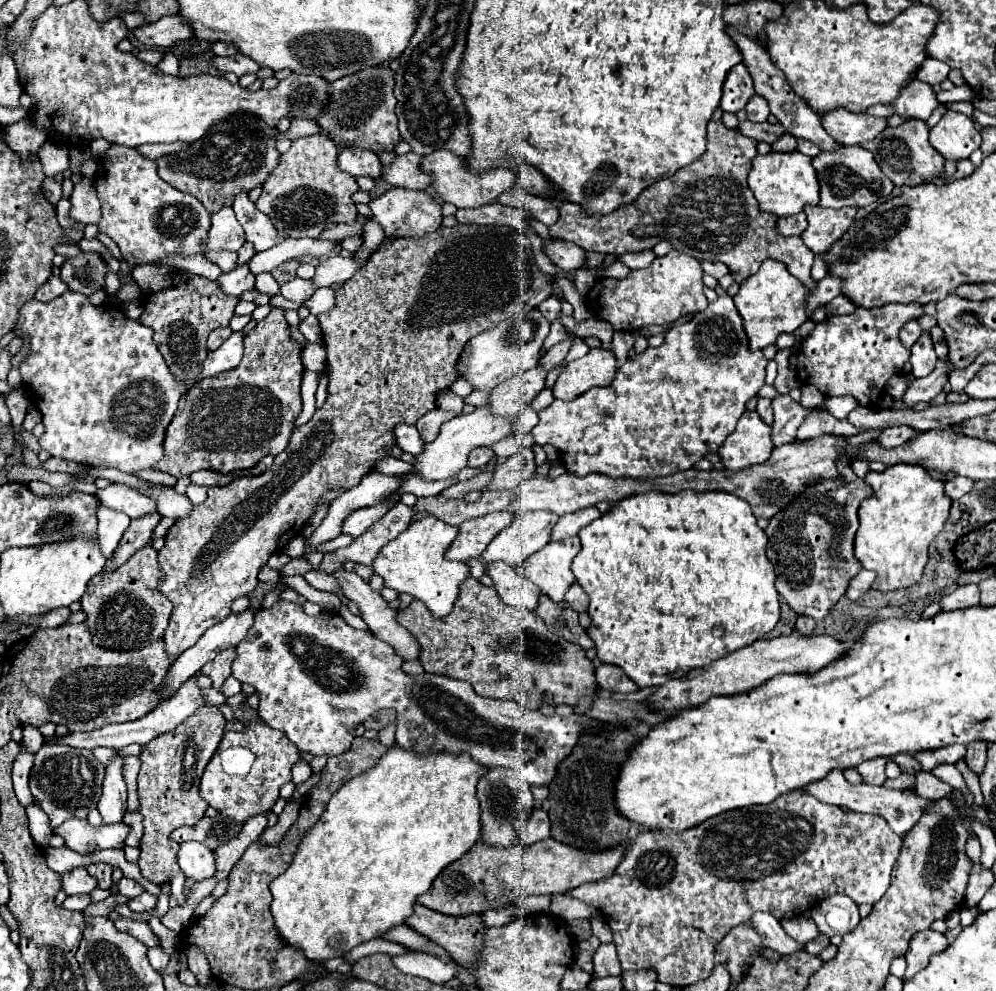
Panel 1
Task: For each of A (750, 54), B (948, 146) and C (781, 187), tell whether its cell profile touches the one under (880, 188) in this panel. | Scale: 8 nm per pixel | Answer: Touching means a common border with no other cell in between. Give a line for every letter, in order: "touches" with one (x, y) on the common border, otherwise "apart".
A: touches (832, 149)
B: apart
C: touches (816, 180)

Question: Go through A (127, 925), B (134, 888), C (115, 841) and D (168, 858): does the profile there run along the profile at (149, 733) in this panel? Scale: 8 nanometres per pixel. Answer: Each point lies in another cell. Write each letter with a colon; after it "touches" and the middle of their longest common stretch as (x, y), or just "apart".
A: apart
B: apart
C: apart
D: touches (176, 727)

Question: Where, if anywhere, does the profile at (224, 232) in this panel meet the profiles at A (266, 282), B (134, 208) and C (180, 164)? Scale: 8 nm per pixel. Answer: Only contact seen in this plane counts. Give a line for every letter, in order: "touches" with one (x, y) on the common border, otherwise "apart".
A: apart
B: touches (207, 232)
C: touches (221, 208)

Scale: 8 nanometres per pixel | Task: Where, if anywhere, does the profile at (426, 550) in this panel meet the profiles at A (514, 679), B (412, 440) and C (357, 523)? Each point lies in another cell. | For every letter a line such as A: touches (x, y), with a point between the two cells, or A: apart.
A: touches (453, 605)
B: apart
C: apart

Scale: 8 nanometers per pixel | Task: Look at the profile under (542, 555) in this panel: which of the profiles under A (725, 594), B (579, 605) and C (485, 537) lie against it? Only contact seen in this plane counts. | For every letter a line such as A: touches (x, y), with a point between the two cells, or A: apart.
A: touches (574, 557)
B: touches (567, 590)
C: apart

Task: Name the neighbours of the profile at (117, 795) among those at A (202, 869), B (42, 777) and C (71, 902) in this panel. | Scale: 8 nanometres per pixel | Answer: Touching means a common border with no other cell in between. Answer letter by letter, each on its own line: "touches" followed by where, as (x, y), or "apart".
A: apart
B: touches (101, 786)
C: apart

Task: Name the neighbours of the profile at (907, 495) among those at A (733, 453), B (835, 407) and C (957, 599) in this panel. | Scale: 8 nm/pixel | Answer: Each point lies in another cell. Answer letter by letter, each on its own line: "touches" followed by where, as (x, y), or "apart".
A: apart
B: apart
C: apart

